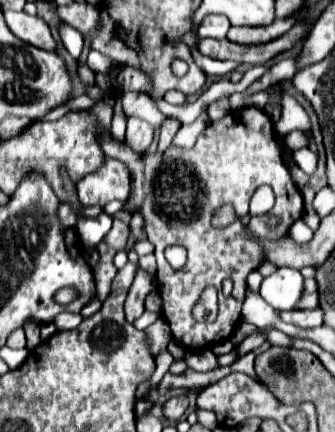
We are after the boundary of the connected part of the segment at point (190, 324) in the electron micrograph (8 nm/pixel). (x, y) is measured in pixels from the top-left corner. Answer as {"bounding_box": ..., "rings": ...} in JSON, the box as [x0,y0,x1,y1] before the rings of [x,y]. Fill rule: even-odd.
{"bounding_box":[102,108,304,348],"rings":[[[242,108],[206,126],[190,150],[170,146],[164,154],[136,156],[126,144],[118,144],[114,138],[102,138],[102,148],[106,156],[124,162],[134,176],[134,192],[132,200],[126,202],[126,210],[142,210],[148,240],[156,246],[158,290],[164,300],[164,318],[174,340],[184,348],[202,348],[230,338],[240,324],[246,276],[266,260],[256,242],[246,242],[246,230],[250,230],[254,238],[282,238],[304,210],[302,194],[282,160],[272,120],[258,108]],[[262,184],[272,186],[276,204],[264,216],[250,216],[250,198]],[[226,202],[236,208],[238,220],[226,228],[212,228],[210,218],[214,208]],[[268,218],[278,218],[278,228],[268,228]],[[168,246],[184,246],[188,250],[188,262],[180,270],[174,270],[164,258]],[[226,278],[234,284],[230,298],[222,296],[222,282]],[[208,284],[214,284],[218,290],[218,316],[216,322],[196,322],[190,318],[192,308]]]}

